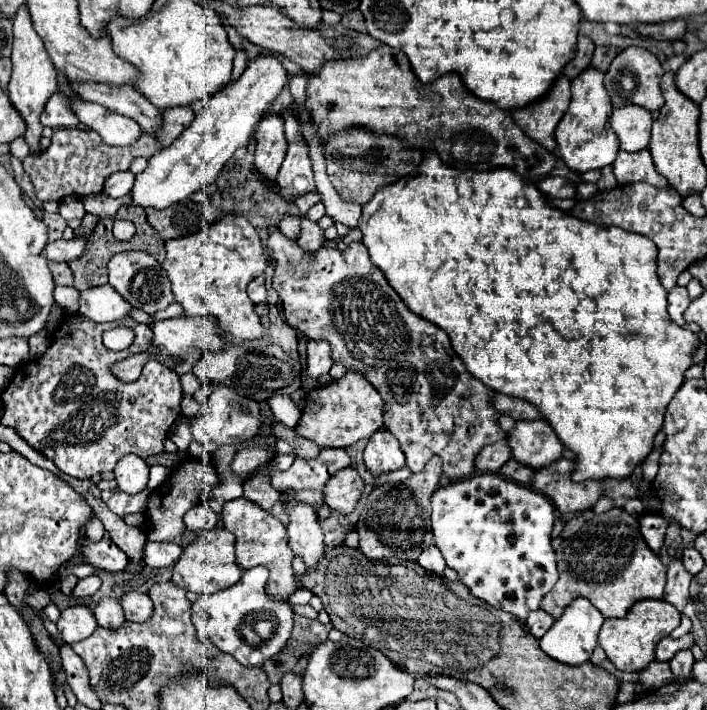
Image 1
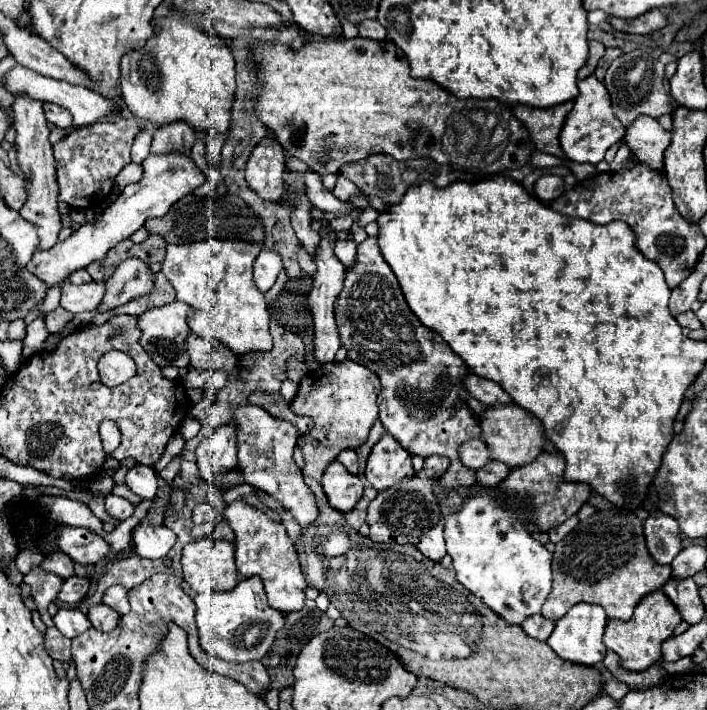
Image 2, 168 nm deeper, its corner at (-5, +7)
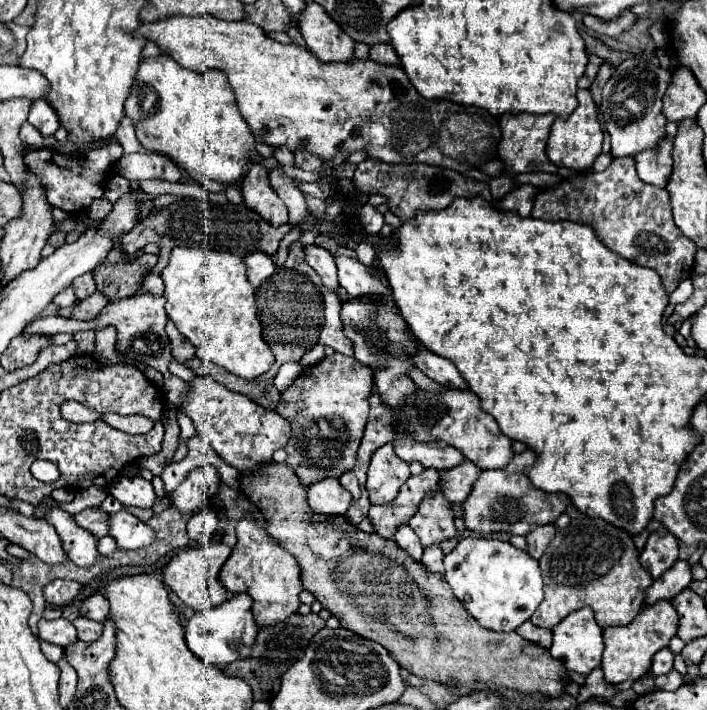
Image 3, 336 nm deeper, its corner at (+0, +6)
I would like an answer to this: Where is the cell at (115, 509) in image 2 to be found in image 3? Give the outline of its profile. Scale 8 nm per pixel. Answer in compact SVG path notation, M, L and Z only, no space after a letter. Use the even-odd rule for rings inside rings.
M84 509L84 511L76 513L74 519L78 521L78 527L94 533L96 539L100 539L100 537L106 535L106 529L108 529L108 513L98 511L98 509Z

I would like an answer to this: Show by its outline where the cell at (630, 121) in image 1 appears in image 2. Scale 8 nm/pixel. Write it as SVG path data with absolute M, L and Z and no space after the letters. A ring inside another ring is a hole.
M643 114L635 118L635 122L627 126L623 140L641 162L647 162L655 170L663 168L663 152L671 142L671 134L665 132L655 118L647 118Z

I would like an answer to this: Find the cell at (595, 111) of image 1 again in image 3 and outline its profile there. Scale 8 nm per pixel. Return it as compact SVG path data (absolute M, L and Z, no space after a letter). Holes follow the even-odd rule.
M578 89L576 97L578 97L576 111L568 119L560 119L558 117L554 121L554 125L550 129L548 143L546 143L546 155L558 167L584 171L584 169L590 169L592 163L596 161L596 157L600 155L604 133L602 133L602 127L600 127L598 117L596 117L596 105L592 101L590 91L588 89Z

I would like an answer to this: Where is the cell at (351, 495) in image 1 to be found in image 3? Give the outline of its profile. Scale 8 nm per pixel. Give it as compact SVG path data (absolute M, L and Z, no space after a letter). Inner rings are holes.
M322 479L308 487L308 505L318 515L346 515L352 495L338 483L338 479Z

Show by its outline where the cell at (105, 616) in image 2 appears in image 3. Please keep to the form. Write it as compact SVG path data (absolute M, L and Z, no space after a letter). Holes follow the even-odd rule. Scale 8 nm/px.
M78 617L74 621L74 627L78 631L78 639L82 639L86 643L92 643L92 641L100 639L100 635L102 635L102 623L98 623L98 621L90 621L90 619Z

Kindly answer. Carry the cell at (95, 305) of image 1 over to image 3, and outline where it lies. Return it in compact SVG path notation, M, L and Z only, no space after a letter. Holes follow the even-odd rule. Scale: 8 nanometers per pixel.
M66 287L66 289L62 289L54 299L54 305L58 305L58 307L72 307L74 303L76 303L76 295L74 295L74 289L72 287Z

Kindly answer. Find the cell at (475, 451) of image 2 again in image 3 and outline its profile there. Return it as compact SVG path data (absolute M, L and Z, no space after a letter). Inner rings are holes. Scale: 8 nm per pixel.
M402 439L402 443L394 443L394 451L406 463L418 461L426 469L432 467L436 471L452 469L460 461L464 461L464 457L462 457L460 451L456 451L454 447L450 447L450 445L442 443L442 441L434 441L434 443L412 443L412 439Z

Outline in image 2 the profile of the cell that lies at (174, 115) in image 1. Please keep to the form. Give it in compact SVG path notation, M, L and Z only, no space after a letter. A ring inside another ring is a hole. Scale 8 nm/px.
M169 122L167 126L159 126L153 134L151 152L165 154L171 150L185 150L189 152L195 144L195 130L187 126L187 122Z

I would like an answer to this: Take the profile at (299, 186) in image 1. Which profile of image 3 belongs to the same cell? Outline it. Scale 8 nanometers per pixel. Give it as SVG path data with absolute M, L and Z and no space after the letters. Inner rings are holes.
M308 245L304 247L306 251L306 261L308 265L320 275L322 283L330 289L330 291L338 291L338 277L336 277L336 263L334 263L334 257L322 249L322 247L316 247L316 245Z

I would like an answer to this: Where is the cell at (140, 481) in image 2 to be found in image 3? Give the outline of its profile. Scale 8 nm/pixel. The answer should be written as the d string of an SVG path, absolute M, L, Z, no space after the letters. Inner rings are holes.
M120 475L112 481L108 491L126 507L150 509L156 501L156 493L152 489L152 483L148 483L142 477L122 477Z

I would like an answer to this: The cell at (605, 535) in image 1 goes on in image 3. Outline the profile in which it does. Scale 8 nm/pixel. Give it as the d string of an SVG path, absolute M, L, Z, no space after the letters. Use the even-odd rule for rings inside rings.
M590 517L572 519L568 527L554 535L550 547L540 557L540 569L544 577L544 601L530 621L546 629L552 629L580 607L592 607L600 627L628 625L640 613L644 593L652 585L652 577L638 563L630 535L602 519Z

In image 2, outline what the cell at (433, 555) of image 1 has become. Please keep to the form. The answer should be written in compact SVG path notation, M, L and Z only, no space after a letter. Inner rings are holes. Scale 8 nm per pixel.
M433 526L427 534L419 538L417 548L421 554L431 558L433 562L439 562L447 552L445 552L445 538L443 538L443 526Z

